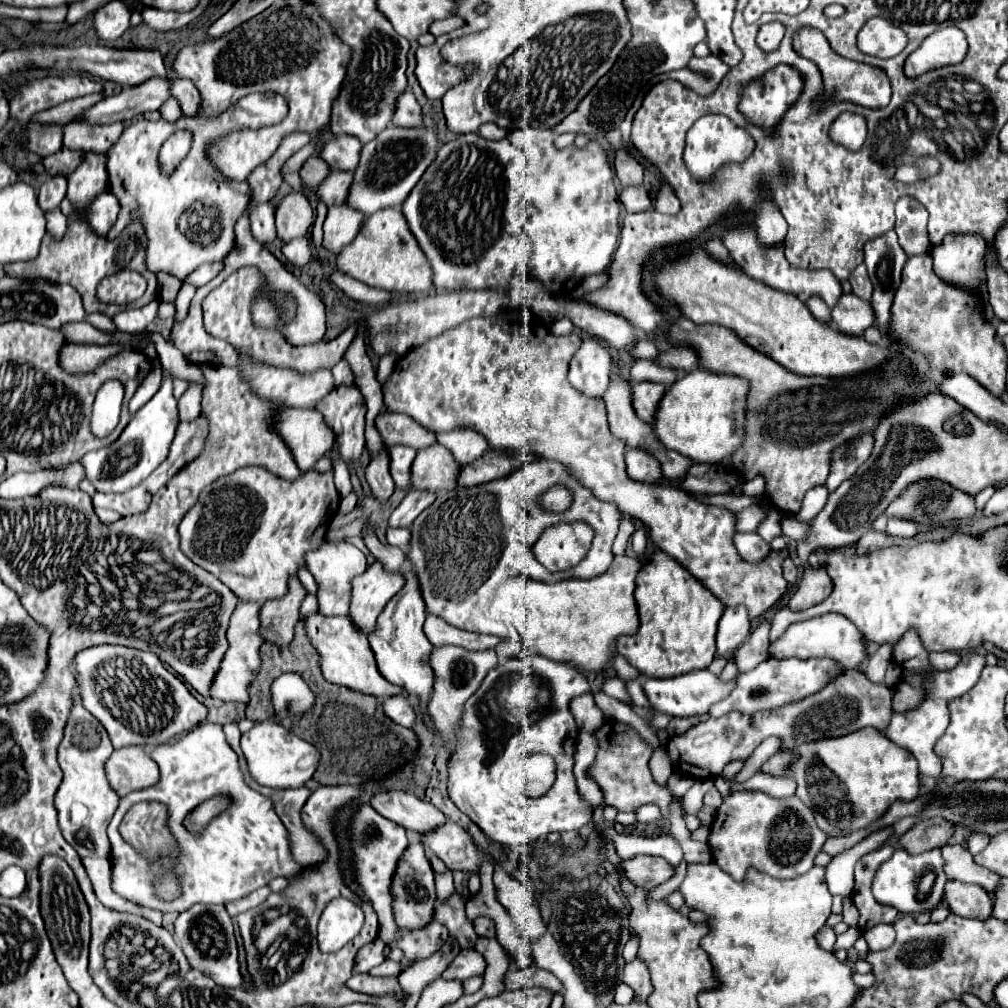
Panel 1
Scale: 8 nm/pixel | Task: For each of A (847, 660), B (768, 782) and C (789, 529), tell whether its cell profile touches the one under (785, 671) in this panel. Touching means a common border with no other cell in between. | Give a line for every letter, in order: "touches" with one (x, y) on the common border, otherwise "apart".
A: touches (804, 658)
B: apart
C: apart

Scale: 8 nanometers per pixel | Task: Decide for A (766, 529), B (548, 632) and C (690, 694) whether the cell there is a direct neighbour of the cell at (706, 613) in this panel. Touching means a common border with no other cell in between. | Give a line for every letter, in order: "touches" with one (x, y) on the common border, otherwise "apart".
A: apart
B: touches (636, 607)
C: touches (674, 675)

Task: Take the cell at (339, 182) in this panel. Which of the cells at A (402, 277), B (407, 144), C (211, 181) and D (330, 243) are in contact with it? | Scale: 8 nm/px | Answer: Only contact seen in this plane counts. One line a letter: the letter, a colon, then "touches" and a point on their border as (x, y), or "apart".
A: apart
B: touches (349, 187)
C: apart
D: touches (337, 205)

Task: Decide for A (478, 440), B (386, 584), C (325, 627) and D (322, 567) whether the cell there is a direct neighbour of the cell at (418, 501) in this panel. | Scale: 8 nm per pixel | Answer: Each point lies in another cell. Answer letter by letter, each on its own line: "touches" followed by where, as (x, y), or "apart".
A: apart
B: apart
C: apart
D: apart

